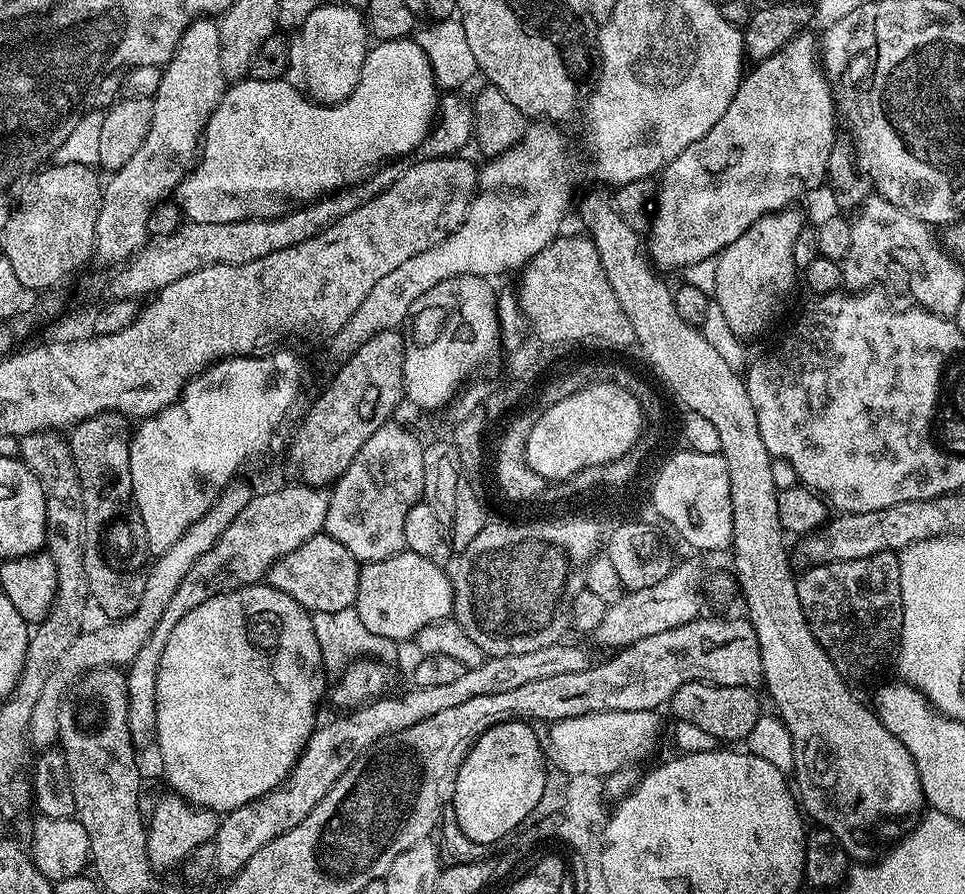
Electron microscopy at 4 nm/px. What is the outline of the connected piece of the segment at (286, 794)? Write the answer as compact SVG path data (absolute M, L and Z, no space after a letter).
M561 642L542 646L542 650L530 650L530 654L506 654L490 656L476 668L466 668L462 678L449 682L446 686L415 686L401 696L377 698L369 703L361 704L347 714L340 714L337 720L329 724L321 723L306 742L298 762L290 770L281 787L275 788L265 796L259 796L254 802L246 802L246 806L238 806L221 819L220 829L216 831L216 872L231 878L244 867L246 862L266 842L270 842L283 832L294 830L322 798L350 770L350 766L374 742L386 738L392 732L406 730L420 722L422 718L430 718L430 714L438 714L441 710L450 710L467 702L470 698L478 698L478 694L502 694L505 690L514 690L525 682L538 682L542 678L551 678L554 674L574 674L578 670L592 667L594 657L580 644Z

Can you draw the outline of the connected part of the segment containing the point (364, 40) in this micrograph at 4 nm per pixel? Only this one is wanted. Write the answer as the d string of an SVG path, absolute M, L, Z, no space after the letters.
M322 2L310 12L299 29L302 68L307 93L320 104L339 104L349 97L361 77L362 66L370 46L365 15L356 8L338 2Z

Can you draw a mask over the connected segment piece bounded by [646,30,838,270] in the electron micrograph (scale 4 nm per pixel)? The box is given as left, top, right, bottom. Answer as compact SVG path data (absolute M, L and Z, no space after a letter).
M808 30L801 32L790 42L786 42L786 46L782 46L782 50L778 50L770 58L759 61L753 67L756 69L753 72L751 69L741 80L738 90L734 94L734 102L730 102L726 114L722 114L722 118L718 118L718 122L714 122L714 130L710 130L710 134L706 134L706 138L698 138L698 142L694 142L694 146L686 146L686 150L682 150L682 154L678 154L678 158L674 158L674 162L670 162L664 169L658 180L654 211L650 216L652 237L647 237L646 240L646 251L657 269L677 268L677 270L683 270L692 264L719 256L726 246L730 246L730 242L742 238L742 234L746 234L746 230L750 230L750 226L754 226L754 222L758 222L758 218L768 215L769 212L783 212L784 209L793 207L797 203L796 199L803 192L818 187L823 180L825 183L828 176L830 150L835 144L838 133L836 104L832 101L832 88L828 85L829 77L826 75L818 55L817 37L812 37L810 33L811 31Z

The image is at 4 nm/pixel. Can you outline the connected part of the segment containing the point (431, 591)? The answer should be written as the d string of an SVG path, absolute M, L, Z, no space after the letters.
M407 550L385 560L369 560L361 567L354 607L373 634L397 642L411 641L423 628L452 616L452 587L448 573L430 556Z

